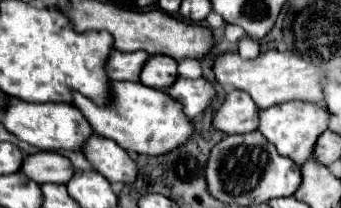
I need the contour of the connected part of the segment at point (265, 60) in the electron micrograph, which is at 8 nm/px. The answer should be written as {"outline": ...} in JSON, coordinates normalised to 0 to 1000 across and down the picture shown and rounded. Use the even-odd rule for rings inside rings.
{"outline":[[[777,245],[754,284],[718,293],[695,255],[660,255],[630,284],[625,313],[636,389],[660,428],[707,428],[736,457],[736,476],[754,495],[760,524],[801,514],[812,495],[836,495],[853,476],[941,495],[941,399],[953,370],[953,341],[935,322],[918,322],[918,303],[900,303],[877,264],[859,264],[853,245]]]}

